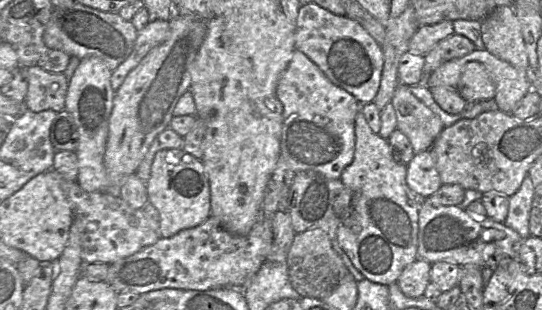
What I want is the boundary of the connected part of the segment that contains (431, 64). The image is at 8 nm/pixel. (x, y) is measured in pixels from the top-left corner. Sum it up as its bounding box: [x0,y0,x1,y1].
[424,34,476,78]

